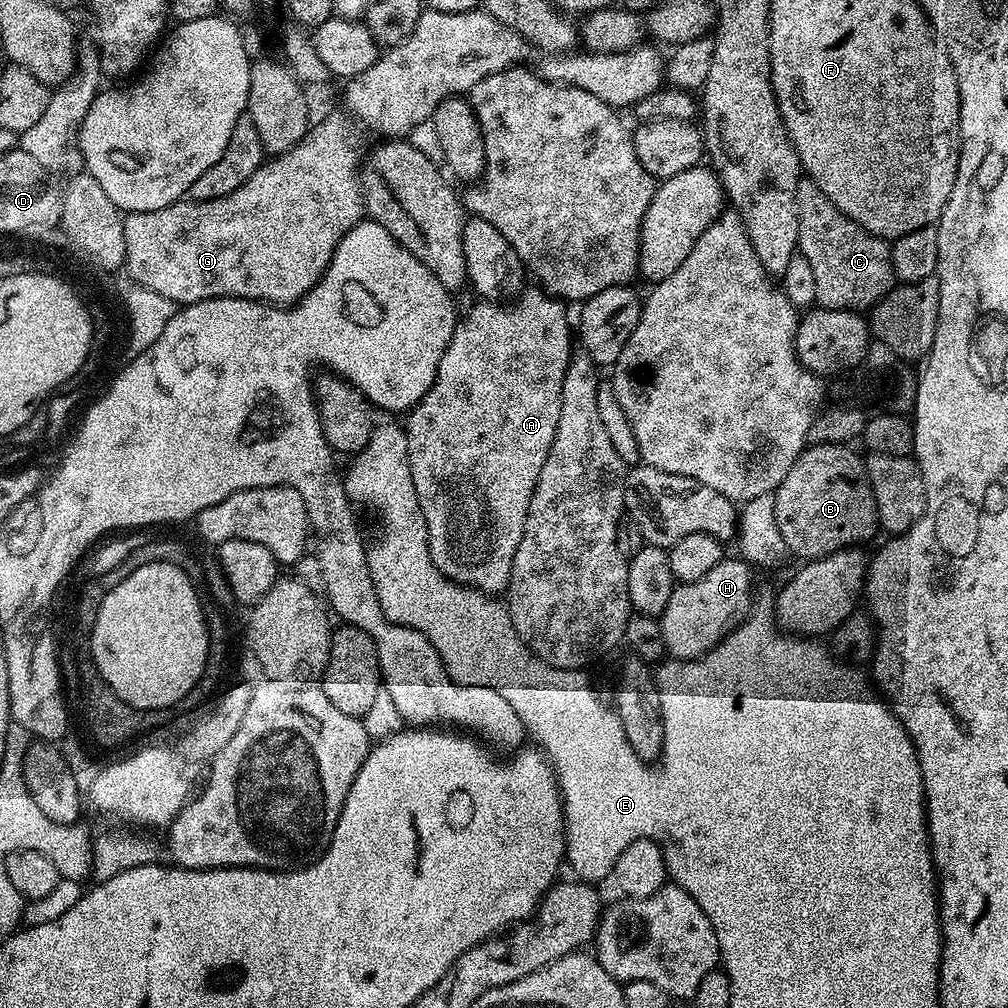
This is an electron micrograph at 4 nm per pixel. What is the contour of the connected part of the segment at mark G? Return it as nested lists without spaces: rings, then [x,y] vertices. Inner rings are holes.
[[[431,10],[421,11],[418,22],[406,38],[404,44],[399,44],[393,48],[387,49],[383,54],[377,55],[374,66],[370,70],[362,70],[362,74],[351,77],[344,88],[344,108],[348,113],[332,112],[325,120],[320,120],[309,127],[300,141],[293,146],[289,152],[283,152],[281,156],[273,156],[265,159],[238,190],[226,194],[222,198],[213,200],[194,200],[185,198],[176,200],[170,206],[162,210],[146,210],[145,212],[129,212],[124,216],[124,234],[126,236],[126,258],[124,259],[123,271],[127,274],[133,285],[154,290],[154,294],[162,294],[162,298],[170,298],[177,306],[202,302],[203,300],[212,300],[215,296],[229,296],[230,298],[242,298],[243,300],[258,300],[265,304],[273,306],[291,306],[297,300],[309,292],[314,285],[324,277],[326,266],[338,246],[338,242],[347,234],[356,224],[365,219],[364,211],[364,191],[360,188],[360,170],[362,161],[366,155],[364,148],[364,131],[373,132],[376,138],[404,138],[409,135],[422,122],[431,120],[432,115],[436,113],[436,107],[446,98],[451,96],[464,96],[471,93],[482,78],[490,74],[498,74],[507,68],[514,68],[525,63],[524,60],[530,53],[530,46],[514,30],[502,26],[498,18],[483,10],[473,10],[471,12],[433,12]]]

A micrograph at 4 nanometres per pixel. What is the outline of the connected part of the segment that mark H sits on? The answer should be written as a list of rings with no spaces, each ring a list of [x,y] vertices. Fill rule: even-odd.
[[[725,558],[718,562],[718,566],[712,567],[707,574],[702,574],[698,582],[677,583],[670,594],[670,602],[666,602],[666,610],[658,618],[665,653],[673,660],[696,660],[699,656],[705,656],[714,645],[722,642],[722,638],[726,638],[742,621],[748,619],[754,608],[752,575],[754,575],[753,569],[743,560]]]

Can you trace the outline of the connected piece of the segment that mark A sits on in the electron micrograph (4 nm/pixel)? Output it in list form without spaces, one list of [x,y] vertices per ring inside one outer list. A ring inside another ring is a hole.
[[[539,286],[525,287],[519,296],[508,303],[476,302],[465,316],[463,313],[456,329],[452,331],[450,342],[438,362],[438,374],[430,390],[426,390],[424,397],[407,413],[410,478],[414,478],[414,490],[418,490],[418,502],[426,518],[430,558],[443,576],[463,584],[465,588],[477,588],[480,592],[500,594],[507,589],[510,582],[510,570],[514,566],[518,542],[522,542],[522,530],[526,526],[530,498],[534,494],[534,486],[538,486],[542,466],[546,466],[546,454],[550,454],[550,446],[558,430],[558,414],[562,410],[562,380],[566,378],[568,364],[574,355],[574,324],[573,321],[572,324],[568,321],[568,312],[564,308],[567,307],[561,301],[548,295]]]

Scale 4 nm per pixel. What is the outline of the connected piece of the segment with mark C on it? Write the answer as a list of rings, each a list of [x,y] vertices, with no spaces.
[[[801,179],[796,187],[798,210],[798,251],[810,262],[814,283],[818,285],[816,304],[821,308],[868,310],[894,287],[892,250],[889,241],[867,232],[854,222],[810,179]]]

